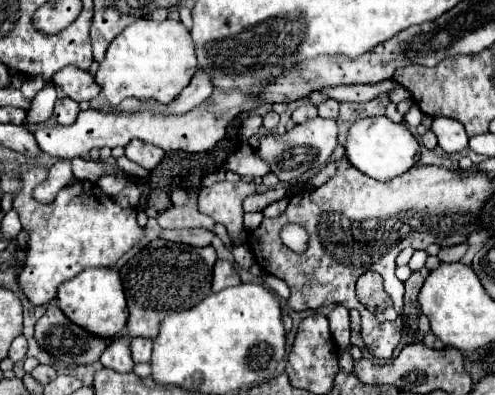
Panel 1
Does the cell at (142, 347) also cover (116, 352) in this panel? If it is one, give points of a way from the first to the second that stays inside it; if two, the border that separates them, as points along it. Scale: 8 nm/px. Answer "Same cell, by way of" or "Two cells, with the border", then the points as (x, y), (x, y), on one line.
Two cells, with the border (132, 338), (130, 344), (132, 349), (131, 353), (133, 361), (136, 364)

